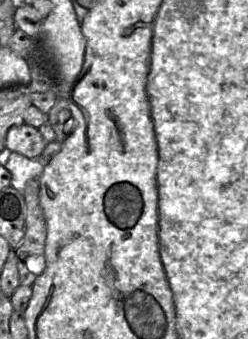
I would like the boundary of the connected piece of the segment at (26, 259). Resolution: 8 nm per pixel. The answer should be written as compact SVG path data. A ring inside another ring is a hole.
M40 178L27 182L23 193L26 204L25 235L16 248L19 282L32 286L45 268L47 227L39 203Z

